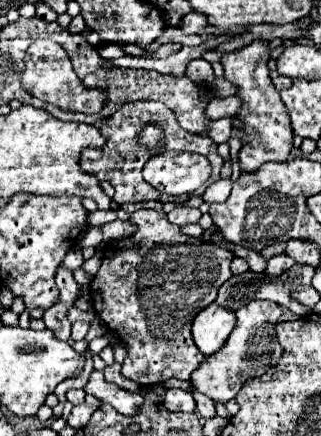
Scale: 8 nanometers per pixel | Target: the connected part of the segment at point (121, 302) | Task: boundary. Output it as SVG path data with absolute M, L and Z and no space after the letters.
M153 209L135 211L131 215L131 223L137 225L135 235L111 241L103 249L103 263L89 285L93 307L99 319L107 323L107 327L127 345L127 357L121 367L121 373L127 379L141 387L165 383L173 377L189 381L191 373L205 359L191 339L191 323L201 309L215 301L219 287L231 277L229 265L233 255L219 247L209 249L209 245L199 239L183 235L177 225L167 221L165 213L157 213Z

